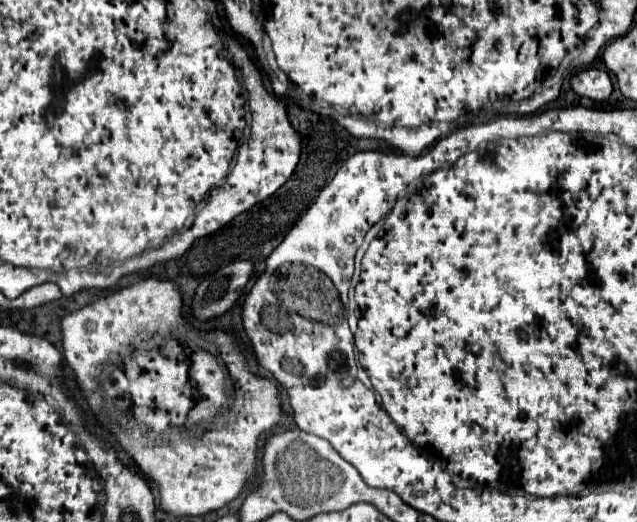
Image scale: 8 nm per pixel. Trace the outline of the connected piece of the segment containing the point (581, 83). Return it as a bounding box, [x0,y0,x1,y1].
[571,69,613,101]

